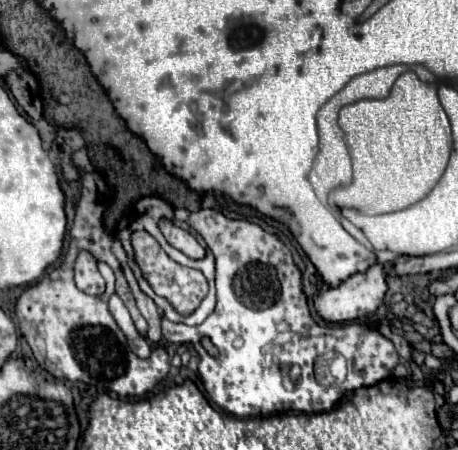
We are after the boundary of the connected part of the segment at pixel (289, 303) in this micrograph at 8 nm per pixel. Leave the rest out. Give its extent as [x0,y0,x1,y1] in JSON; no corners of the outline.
[162,210,398,418]

